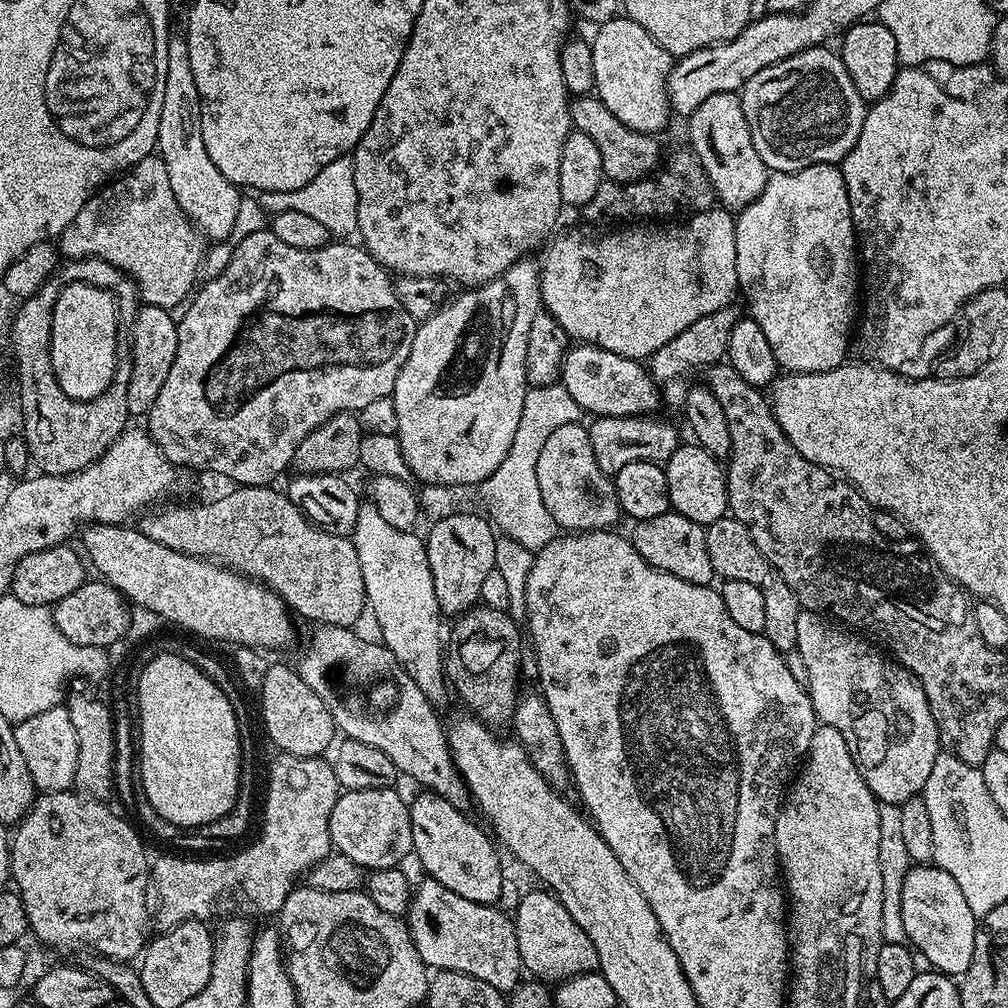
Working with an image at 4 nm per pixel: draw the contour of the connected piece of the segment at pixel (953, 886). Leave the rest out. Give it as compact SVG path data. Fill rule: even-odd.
M931 863L921 864L919 866L912 866L905 876L905 881L902 882L901 892L901 916L902 923L905 927L905 934L907 936L907 943L916 947L926 959L929 960L931 967L935 971L943 972L945 976L953 978L963 977L964 972L970 966L970 958L974 958L974 938L976 937L976 929L978 927L978 918L970 910L970 905L966 902L966 897L962 895L962 889L958 887L958 882L954 882L954 878L950 878L950 874L946 874L946 870L933 866Z

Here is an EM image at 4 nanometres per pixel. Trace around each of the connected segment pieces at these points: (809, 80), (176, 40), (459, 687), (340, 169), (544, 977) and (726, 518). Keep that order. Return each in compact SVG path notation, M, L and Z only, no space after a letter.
M828 46L807 48L782 62L774 62L774 66L758 70L738 93L754 138L754 150L758 150L762 162L772 172L797 172L815 164L839 165L854 142L858 142L866 102L858 94L839 55L830 49Z
M169 35L166 94L162 97L162 118L158 122L156 139L158 155L166 162L170 190L174 190L178 206L182 206L188 219L209 241L224 242L234 230L234 218L238 214L242 192L224 177L214 162L210 162L210 154L206 154L206 142L202 142L201 111L198 82L194 82L194 70L190 70L188 41L183 35Z
M473 606L467 612L455 617L452 633L446 636L446 680L460 695L460 700L468 704L467 711L477 720L489 726L507 725L516 709L518 691L516 683L520 680L520 632L511 620L511 615L502 610Z
M351 155L340 156L330 166L322 166L306 186L298 190L265 192L259 197L265 213L277 214L282 211L298 210L315 221L322 222L332 238L352 238L358 232L358 186L354 186L354 166Z
M551 891L528 892L516 904L514 923L520 963L528 968L533 977L541 982L563 982L571 976L581 976L587 972L599 969L598 950L594 950L594 942L590 942L588 935L570 918L566 906L552 895Z
M725 514L707 525L704 533L706 534L706 554L710 554L710 566L713 573L724 580L741 580L758 586L758 590L762 590L762 599L766 602L766 626L763 636L782 653L795 649L798 642L798 614L802 611L800 598L794 594L794 590L790 590L790 586L786 586L782 574L778 574L778 570L762 554L762 550L754 546L754 538L750 538L750 530L742 522L738 522L735 516Z

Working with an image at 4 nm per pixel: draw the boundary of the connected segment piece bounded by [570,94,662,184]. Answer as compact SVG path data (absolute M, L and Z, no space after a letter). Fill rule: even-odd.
M595 95L575 97L571 101L572 127L577 132L586 134L586 138L594 141L598 146L598 154L602 158L602 170L609 180L616 180L619 184L629 184L632 180L641 179L642 174L651 174L661 167L660 144L651 132L630 130Z

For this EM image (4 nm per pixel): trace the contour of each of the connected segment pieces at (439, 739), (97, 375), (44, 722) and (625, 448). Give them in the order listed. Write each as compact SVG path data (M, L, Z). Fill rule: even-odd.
M316 624L313 627L312 637L308 645L300 652L300 661L294 664L296 673L326 702L326 710L330 710L332 720L337 729L347 739L366 742L366 746L374 746L374 750L382 750L390 762L394 762L396 771L402 775L414 778L421 789L434 792L436 795L446 798L450 806L461 810L473 807L474 801L468 795L468 787L464 785L464 778L456 769L456 763L452 757L452 749L448 746L448 733L446 724L440 721L437 709L418 690L414 678L406 674L406 670L390 654L383 643L371 644L360 636L355 636L352 628L343 628L333 624Z
M76 281L60 291L55 303L51 322L51 368L63 393L75 400L100 396L117 375L118 312L108 290L101 285Z
M67 707L42 710L42 714L34 714L34 718L19 721L14 731L18 750L22 750L22 758L26 758L26 770L30 770L30 778L36 789L41 793L67 792L75 785L78 734L74 734L74 722L70 722Z
M652 414L642 416L597 416L587 425L588 437L594 446L594 458L598 466L606 475L615 477L626 462L638 462L639 460L655 460L667 462L672 457L672 451L680 447L682 437L676 433L672 424L664 420L655 420Z

